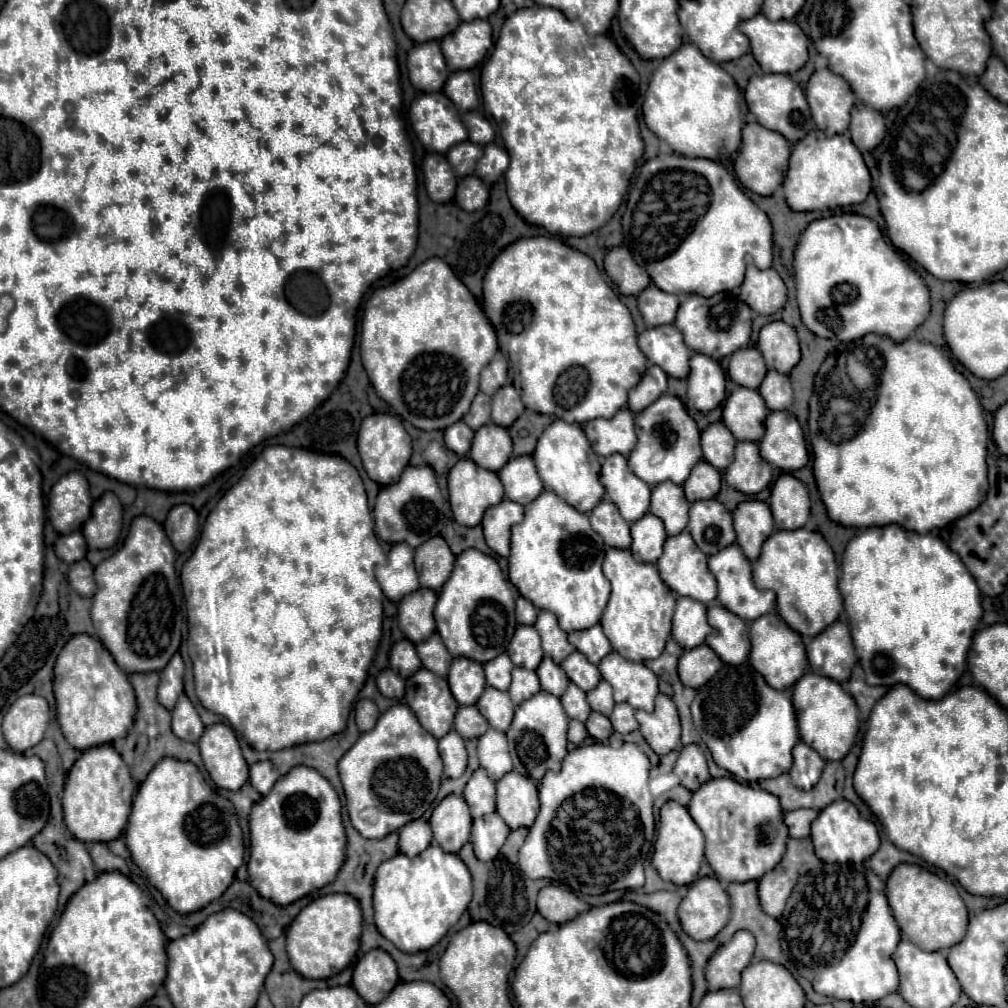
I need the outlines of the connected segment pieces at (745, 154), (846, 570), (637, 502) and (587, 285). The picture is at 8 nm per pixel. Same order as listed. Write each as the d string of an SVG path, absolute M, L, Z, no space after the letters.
M747 123L741 133L741 147L733 165L735 175L739 177L745 189L759 195L771 195L783 183L783 173L787 171L789 153L791 153L791 145L781 133L765 129L759 123Z
M899 525L873 527L867 533L853 537L847 543L845 553L843 553L839 591L841 591L843 605L845 605L845 611L847 611L847 617L849 617L853 645L855 645L855 651L859 655L861 667L865 671L865 681L869 685L887 685L887 687L891 687L891 685L903 683L903 685L911 687L915 693L919 693L919 697L927 697L927 699L939 699L939 697L947 695L955 687L955 681L961 677L961 673L965 669L967 649L971 645L971 637L973 637L973 633L977 629L977 623L979 623L979 619L983 615L983 609L981 609L981 593L979 593L979 587L977 587L975 579L971 577L971 573L967 571L967 567L963 569L963 561L959 559L959 555L953 553L941 537L931 535L931 533L919 535L919 533L913 533L913 531L905 531Z
M615 453L611 457L605 457L599 477L607 491L607 497L617 505L625 521L633 523L649 511L647 505L651 489L645 481L639 481L639 477L629 473L627 459L623 455Z
M521 237L515 243L511 243L507 249L503 249L491 267L487 269L483 277L483 305L485 305L485 315L493 323L497 337L499 337L499 347L508 359L508 375L514 387L520 392L521 401L525 407L545 413L545 415L555 415L567 423L585 423L597 417L613 417L625 403L627 403L627 393L629 387L635 387L639 383L639 377L645 373L645 355L637 347L637 333L633 325L633 317L629 309L615 297L613 289L603 281L597 265L593 263L591 257L585 253L571 249L557 237Z

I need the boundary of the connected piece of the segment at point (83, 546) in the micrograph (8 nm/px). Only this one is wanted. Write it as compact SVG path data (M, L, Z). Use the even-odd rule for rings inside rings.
M73 531L69 535L61 535L55 541L55 555L65 563L75 563L83 559L87 553L87 543L81 531Z

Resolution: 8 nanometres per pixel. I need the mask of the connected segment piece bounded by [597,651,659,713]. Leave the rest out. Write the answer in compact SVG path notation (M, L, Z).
M615 651L603 657L597 667L601 671L601 677L613 687L613 697L617 703L625 701L633 709L651 713L655 695L659 693L657 677L651 669L647 669L643 663L625 659Z

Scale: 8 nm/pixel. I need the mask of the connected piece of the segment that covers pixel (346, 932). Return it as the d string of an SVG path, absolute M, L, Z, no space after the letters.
M333 893L311 901L287 929L287 953L297 973L307 979L329 979L351 965L359 951L361 909L351 895Z

